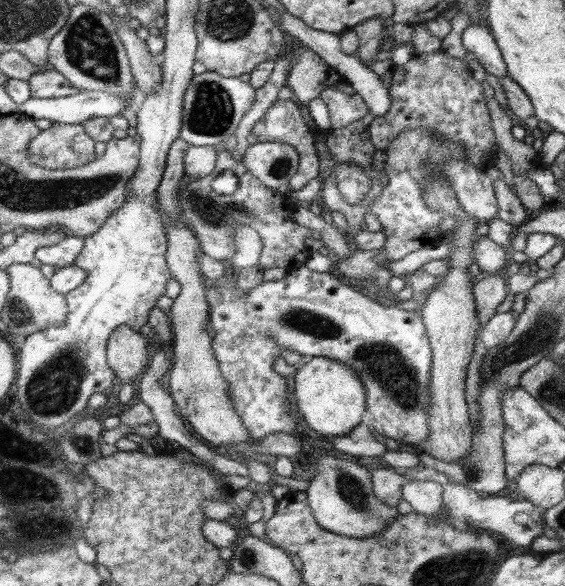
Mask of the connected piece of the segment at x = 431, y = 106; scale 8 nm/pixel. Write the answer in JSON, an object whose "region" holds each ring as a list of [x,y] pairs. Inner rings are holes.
{"region":[[[442,51],[416,54],[406,64],[393,69],[389,88],[391,108],[387,114],[373,119],[369,126],[370,139],[377,150],[385,150],[399,133],[427,127],[441,135],[443,141],[461,143],[465,161],[486,170],[485,160],[489,158],[493,164],[492,147],[496,142],[486,97],[468,64],[448,55]]]}

